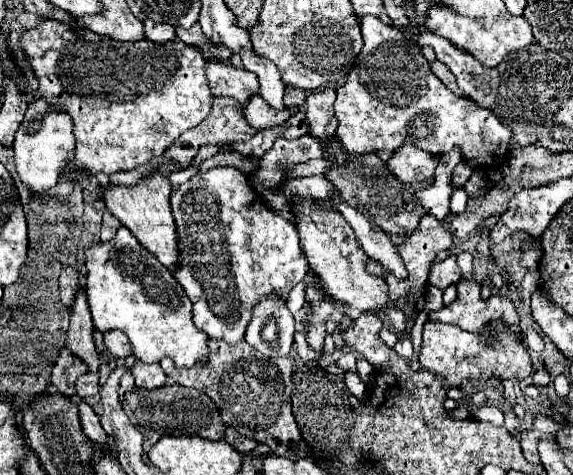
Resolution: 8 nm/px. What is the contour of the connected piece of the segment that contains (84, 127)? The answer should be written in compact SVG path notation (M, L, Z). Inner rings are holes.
M44 19L38 27L20 35L20 45L38 81L38 93L56 111L68 113L74 123L76 149L74 159L68 161L66 173L88 175L112 175L118 171L130 171L152 159L160 159L164 151L188 129L204 121L212 107L212 95L208 89L204 55L182 43L180 39L168 43L140 41L116 41L92 33L90 29L72 29L66 21Z

